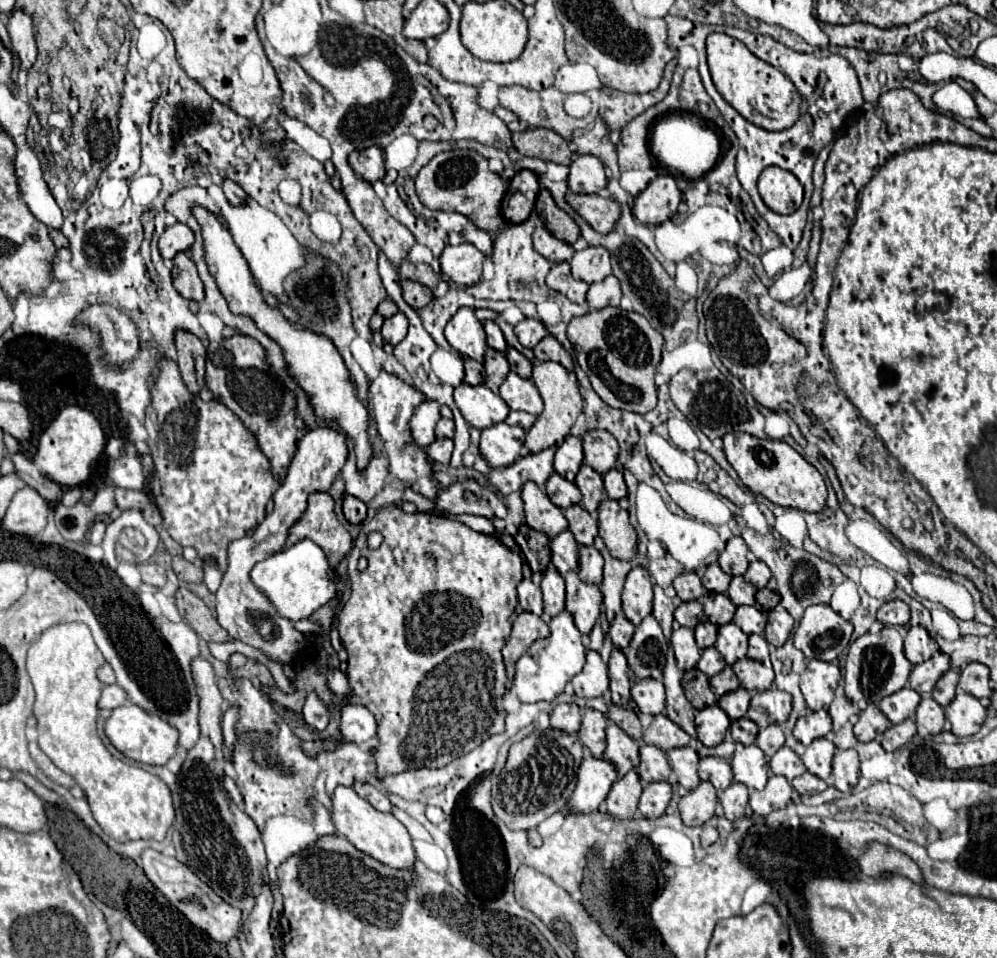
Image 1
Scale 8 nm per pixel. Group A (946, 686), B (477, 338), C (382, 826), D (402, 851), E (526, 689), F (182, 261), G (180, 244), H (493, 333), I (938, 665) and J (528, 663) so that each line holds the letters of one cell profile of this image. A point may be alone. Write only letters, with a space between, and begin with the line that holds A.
A
B
C D
E J
F
G
H
I

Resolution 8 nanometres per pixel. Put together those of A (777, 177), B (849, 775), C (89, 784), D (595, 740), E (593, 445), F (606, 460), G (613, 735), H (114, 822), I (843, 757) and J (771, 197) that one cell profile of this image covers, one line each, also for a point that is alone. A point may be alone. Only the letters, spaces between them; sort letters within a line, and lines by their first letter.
A J
B I
C H
D
E F
G

